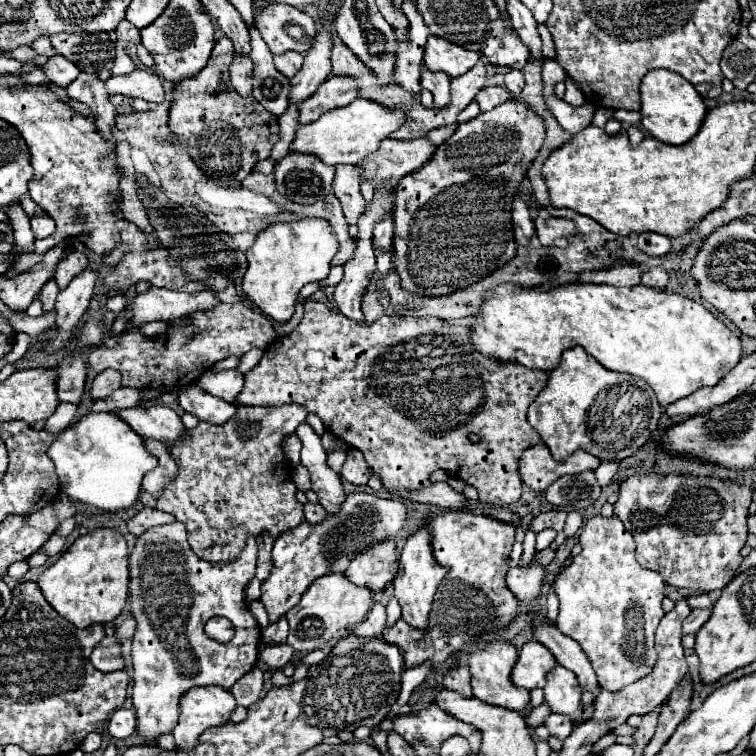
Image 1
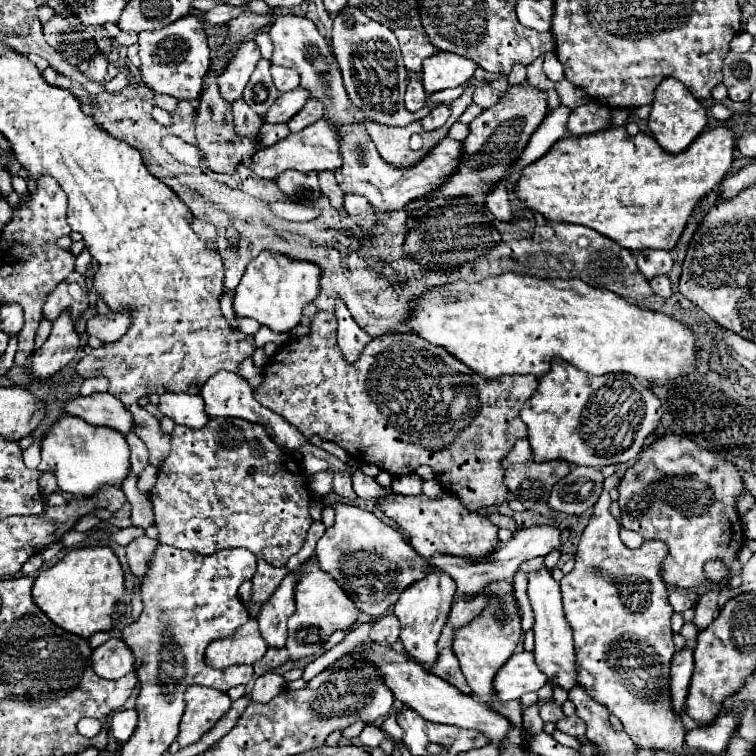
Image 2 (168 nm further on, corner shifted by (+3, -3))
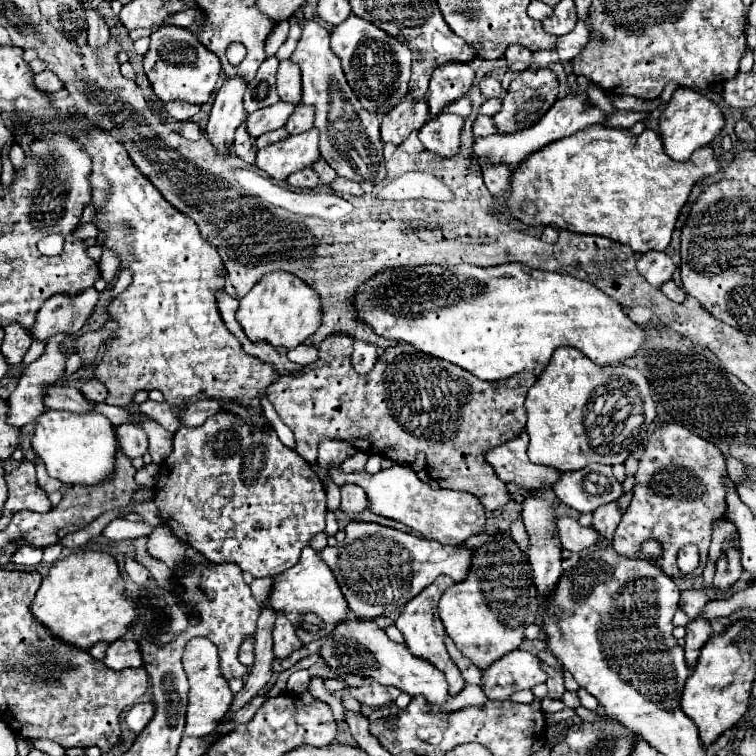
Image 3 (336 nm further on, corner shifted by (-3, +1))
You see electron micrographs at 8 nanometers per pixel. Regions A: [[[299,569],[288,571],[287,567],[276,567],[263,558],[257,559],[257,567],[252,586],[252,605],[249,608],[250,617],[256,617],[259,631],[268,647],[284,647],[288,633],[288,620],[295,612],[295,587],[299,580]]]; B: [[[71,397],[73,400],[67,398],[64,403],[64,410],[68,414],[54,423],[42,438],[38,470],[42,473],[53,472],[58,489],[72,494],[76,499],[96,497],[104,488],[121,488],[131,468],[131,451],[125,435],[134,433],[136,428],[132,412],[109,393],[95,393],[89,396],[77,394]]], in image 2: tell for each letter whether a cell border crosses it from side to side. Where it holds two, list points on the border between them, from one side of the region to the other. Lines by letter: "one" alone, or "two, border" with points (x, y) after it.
A: two, border (288, 571), (278, 586), (260, 606), (256, 617)
B: two, border (67, 414), (81, 417), (93, 425), (113, 427), (124, 435)

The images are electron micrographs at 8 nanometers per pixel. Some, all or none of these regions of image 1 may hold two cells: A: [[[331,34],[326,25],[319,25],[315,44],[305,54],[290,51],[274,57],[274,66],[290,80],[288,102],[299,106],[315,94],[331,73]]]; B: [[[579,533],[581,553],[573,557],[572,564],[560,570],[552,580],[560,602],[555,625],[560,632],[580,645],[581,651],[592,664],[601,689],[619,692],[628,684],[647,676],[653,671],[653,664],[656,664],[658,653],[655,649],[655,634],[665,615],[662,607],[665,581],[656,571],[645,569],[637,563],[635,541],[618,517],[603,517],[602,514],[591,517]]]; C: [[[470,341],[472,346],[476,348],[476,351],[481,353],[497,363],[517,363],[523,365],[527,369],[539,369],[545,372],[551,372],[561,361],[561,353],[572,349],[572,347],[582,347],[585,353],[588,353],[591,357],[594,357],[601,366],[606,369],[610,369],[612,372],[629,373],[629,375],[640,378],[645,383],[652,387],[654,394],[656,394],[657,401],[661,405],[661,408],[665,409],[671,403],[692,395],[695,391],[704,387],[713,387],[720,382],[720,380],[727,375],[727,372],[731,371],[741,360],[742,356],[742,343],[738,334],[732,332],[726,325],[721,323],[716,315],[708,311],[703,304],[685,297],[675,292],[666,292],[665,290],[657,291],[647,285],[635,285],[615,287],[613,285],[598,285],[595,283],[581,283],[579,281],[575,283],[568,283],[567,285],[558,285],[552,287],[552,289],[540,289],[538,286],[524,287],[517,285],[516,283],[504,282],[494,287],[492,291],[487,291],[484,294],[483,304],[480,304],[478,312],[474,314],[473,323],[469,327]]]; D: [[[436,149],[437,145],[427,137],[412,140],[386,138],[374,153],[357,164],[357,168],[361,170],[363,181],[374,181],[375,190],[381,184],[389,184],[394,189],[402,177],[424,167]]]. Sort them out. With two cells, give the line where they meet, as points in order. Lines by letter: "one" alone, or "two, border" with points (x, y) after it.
A: two, border (303, 54), (301, 66), (290, 79)
B: one
C: one
D: one

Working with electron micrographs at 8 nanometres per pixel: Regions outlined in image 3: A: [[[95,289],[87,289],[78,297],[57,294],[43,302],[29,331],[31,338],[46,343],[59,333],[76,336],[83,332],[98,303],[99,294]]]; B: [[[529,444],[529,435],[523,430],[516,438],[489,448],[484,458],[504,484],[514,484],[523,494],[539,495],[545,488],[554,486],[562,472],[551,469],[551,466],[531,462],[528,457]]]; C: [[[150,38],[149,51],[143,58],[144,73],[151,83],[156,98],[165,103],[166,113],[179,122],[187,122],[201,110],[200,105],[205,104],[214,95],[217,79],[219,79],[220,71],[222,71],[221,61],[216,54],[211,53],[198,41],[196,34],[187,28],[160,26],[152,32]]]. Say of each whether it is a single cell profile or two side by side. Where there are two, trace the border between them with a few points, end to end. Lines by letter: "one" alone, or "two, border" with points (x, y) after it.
A: one
B: one
C: two, border (165, 103), (167, 101), (180, 100), (199, 105)

